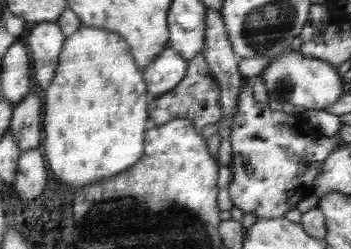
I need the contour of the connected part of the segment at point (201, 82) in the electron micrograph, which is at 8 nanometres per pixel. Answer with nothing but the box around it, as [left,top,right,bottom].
[148,54,222,133]

